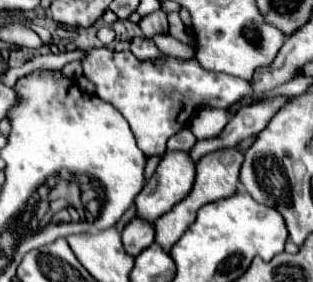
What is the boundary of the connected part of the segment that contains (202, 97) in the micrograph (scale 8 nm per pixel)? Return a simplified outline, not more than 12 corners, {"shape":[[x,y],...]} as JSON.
{"shape":[[88,50],[84,76],[130,124],[146,158],[202,108],[252,84],[196,58],[140,62]]}

